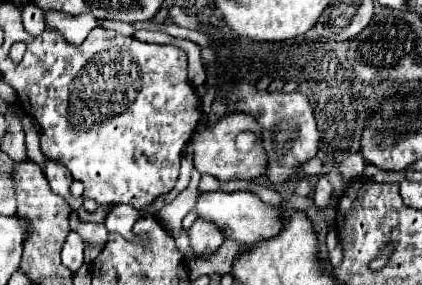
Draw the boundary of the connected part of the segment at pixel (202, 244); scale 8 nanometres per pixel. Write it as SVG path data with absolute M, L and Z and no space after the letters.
M197 219L189 229L189 239L197 255L209 255L221 247L225 235L219 231L219 227L211 227L211 223L203 223L203 219Z

